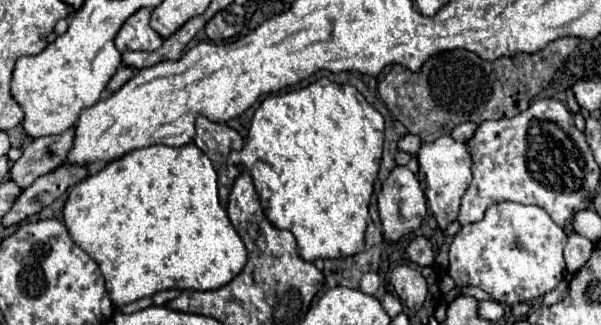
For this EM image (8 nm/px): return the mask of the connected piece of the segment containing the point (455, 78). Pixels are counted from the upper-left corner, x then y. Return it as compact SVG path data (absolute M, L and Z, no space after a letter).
M561 37L537 53L519 53L495 61L483 61L477 53L467 49L443 51L429 57L419 71L393 65L379 83L379 95L411 135L419 135L423 143L429 143L441 135L449 135L465 121L483 123L487 119L515 117L523 113L531 99L551 83L559 63L563 63L577 47L577 41L577 37Z

